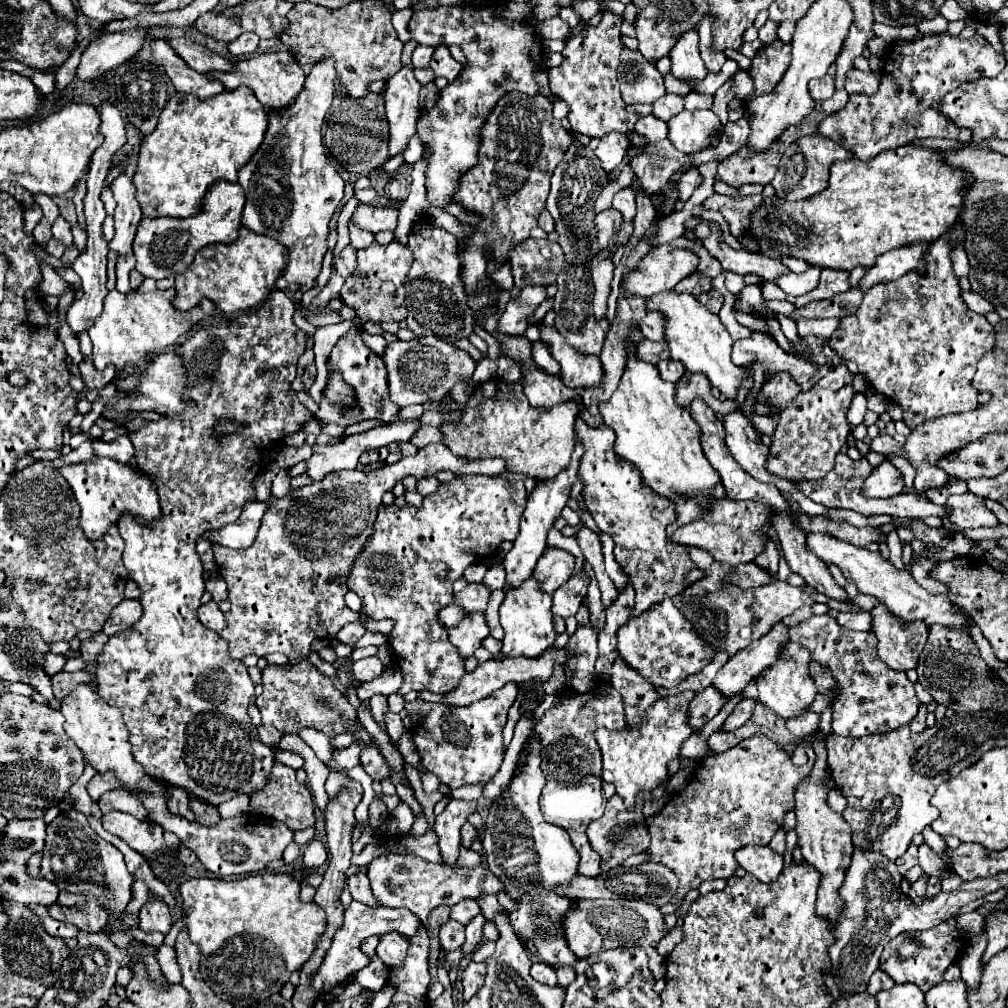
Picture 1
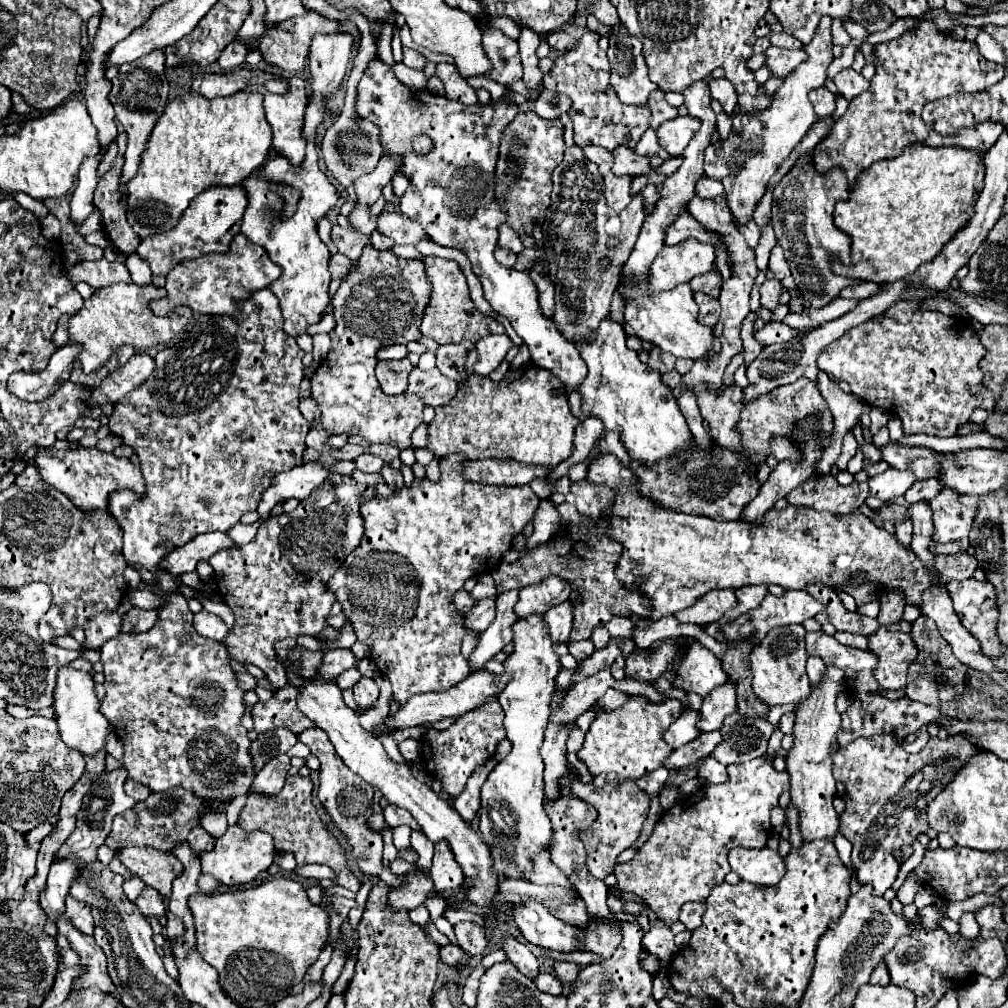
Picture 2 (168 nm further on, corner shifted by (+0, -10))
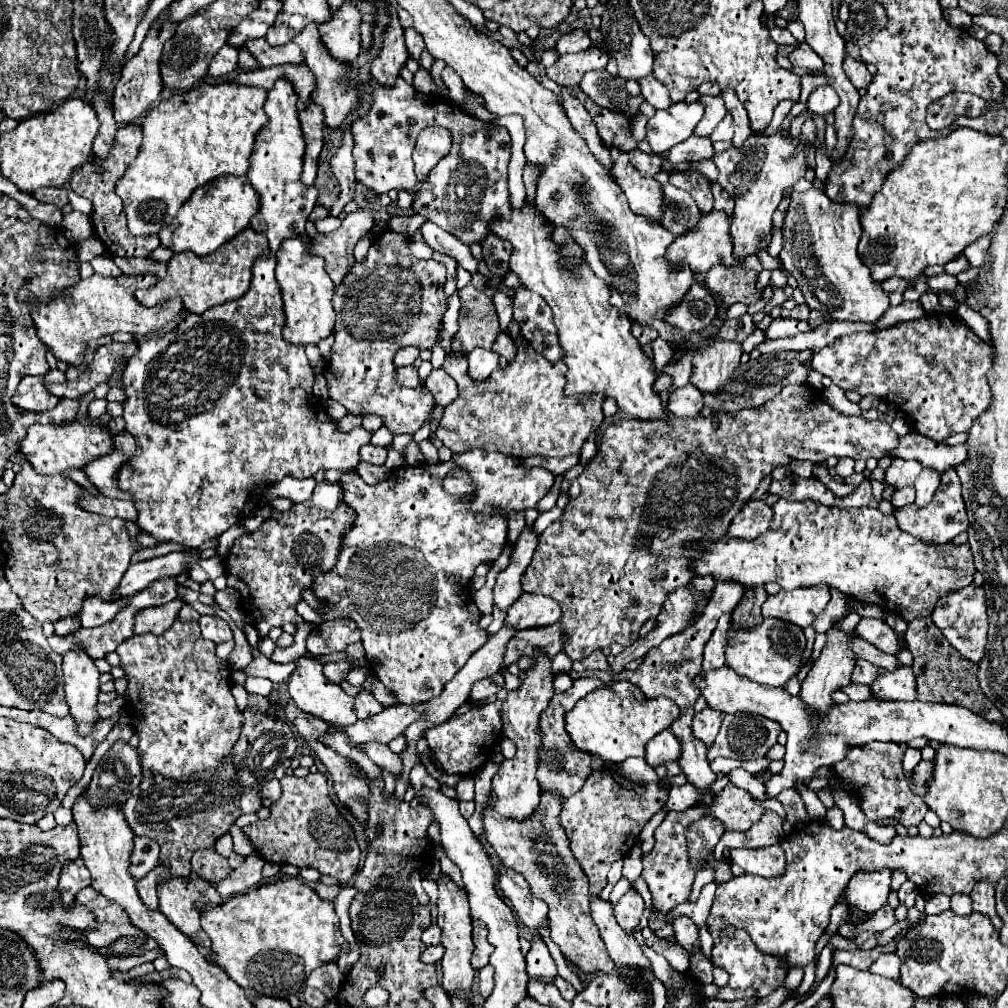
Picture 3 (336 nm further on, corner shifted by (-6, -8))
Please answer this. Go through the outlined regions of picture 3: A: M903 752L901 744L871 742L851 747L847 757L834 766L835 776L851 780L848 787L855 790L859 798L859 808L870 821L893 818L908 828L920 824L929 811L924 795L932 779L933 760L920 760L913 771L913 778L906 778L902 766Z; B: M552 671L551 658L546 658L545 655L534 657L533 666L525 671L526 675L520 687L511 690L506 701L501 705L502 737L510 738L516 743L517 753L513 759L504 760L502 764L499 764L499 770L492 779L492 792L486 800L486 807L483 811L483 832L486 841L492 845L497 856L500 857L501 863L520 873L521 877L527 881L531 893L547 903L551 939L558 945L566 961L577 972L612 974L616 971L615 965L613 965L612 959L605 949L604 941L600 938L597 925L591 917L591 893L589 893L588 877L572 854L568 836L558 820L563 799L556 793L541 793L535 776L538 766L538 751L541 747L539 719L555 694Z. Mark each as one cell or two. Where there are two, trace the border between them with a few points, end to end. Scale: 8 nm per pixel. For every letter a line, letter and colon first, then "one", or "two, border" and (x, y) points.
A: one
B: two, border (492, 790), (495, 795), (494, 809), (504, 816), (520, 820), (533, 811), (541, 793)

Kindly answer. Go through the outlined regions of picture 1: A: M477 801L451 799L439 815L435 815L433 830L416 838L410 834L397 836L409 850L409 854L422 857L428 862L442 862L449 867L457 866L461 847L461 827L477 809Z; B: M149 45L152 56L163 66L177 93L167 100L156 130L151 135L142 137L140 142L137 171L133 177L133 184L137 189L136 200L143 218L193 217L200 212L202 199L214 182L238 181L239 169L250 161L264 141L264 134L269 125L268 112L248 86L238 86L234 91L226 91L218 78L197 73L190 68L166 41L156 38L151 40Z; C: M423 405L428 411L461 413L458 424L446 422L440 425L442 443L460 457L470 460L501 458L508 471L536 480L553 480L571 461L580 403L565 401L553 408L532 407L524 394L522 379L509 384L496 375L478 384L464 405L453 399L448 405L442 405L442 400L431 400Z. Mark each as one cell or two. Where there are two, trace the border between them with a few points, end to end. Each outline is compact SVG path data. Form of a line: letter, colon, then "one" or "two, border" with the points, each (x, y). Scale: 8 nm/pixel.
A: two, border (433, 830), (437, 839), (437, 848), (441, 861)
B: two, border (225, 90), (203, 99), (192, 93), (177, 92)
C: one

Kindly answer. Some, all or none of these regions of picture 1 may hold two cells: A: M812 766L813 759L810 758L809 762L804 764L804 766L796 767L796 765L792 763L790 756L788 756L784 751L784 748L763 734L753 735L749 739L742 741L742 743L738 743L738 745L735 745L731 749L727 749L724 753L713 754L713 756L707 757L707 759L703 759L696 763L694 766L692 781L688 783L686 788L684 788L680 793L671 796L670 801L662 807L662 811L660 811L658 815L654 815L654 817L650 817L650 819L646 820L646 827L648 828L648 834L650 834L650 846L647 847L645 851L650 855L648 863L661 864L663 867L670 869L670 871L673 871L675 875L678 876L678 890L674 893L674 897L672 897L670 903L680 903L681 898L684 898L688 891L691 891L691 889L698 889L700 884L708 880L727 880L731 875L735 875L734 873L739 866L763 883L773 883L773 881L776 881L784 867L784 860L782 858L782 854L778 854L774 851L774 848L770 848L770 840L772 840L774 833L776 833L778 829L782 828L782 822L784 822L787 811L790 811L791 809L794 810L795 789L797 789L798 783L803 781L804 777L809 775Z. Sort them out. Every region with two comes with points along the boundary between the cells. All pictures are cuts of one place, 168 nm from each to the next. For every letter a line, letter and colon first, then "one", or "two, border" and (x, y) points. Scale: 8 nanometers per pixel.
A: two, border (768, 846), (744, 844), (733, 854), (738, 866)

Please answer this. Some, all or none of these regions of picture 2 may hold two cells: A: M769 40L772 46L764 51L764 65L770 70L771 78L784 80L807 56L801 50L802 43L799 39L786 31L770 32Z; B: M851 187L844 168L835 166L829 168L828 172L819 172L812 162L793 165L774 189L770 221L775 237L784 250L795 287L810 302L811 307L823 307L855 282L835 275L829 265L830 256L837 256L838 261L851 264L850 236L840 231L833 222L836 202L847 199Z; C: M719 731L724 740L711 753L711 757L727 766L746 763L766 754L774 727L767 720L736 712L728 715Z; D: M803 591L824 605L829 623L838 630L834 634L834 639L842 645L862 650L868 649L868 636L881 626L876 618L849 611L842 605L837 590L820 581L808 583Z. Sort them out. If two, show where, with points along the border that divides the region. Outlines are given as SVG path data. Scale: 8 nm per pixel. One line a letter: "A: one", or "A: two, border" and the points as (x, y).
A: two, border (772, 46), (786, 48), (800, 49)
B: one
C: one
D: two, border (838, 631), (855, 632), (864, 634), (867, 637)

